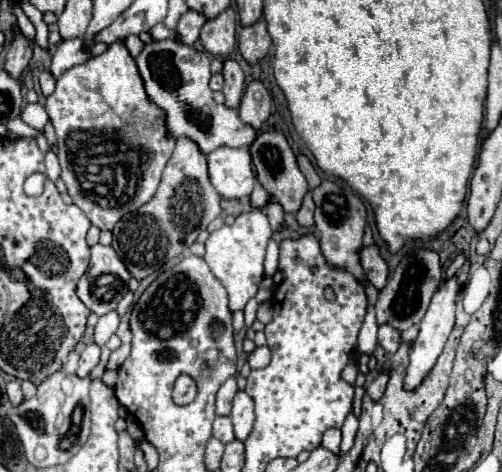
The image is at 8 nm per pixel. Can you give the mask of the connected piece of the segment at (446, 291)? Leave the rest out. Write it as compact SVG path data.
M456 278L444 282L444 284L438 288L438 292L434 294L434 298L432 298L432 302L430 302L430 306L428 306L428 312L426 312L426 316L424 316L422 322L420 322L418 338L416 338L416 342L412 344L412 350L410 350L410 364L408 364L406 376L404 376L404 390L408 390L408 392L416 390L416 388L422 384L422 380L428 376L428 372L434 368L434 364L436 364L440 352L444 350L444 344L446 344L446 340L448 340L448 336L450 336L450 332L452 332L452 328L454 328L456 296L458 296L458 282L456 282Z

